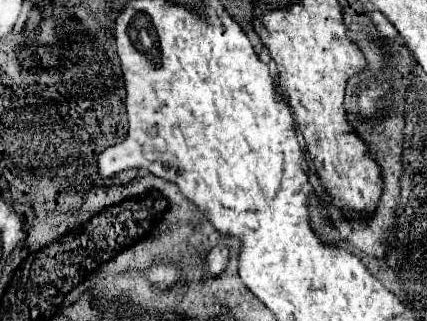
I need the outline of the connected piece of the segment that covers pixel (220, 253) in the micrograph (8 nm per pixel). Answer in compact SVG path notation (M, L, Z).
M213 248L209 254L207 254L207 268L209 268L209 272L211 274L219 274L219 272L223 272L223 268L225 268L225 264L227 264L227 256L229 256L229 252L227 252L227 248Z

